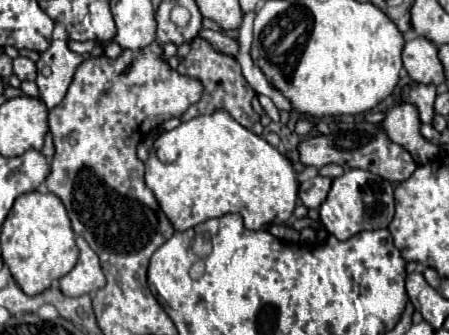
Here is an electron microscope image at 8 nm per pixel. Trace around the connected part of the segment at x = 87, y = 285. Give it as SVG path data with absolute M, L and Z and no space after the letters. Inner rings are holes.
M77 236L77 246L79 246L79 262L75 268L59 280L61 292L65 296L83 296L97 292L99 288L105 286L105 274L99 264L99 256L87 246L87 240L83 236Z

